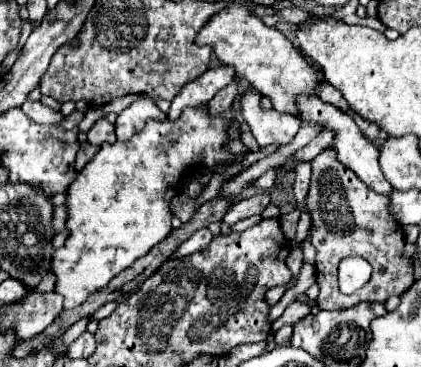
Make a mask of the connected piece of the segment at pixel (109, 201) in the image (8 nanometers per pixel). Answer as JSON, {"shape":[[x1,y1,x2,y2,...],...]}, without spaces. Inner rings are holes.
{"shape":[[207,106,185,108,181,118,171,122,147,122,145,130,129,138,127,142,113,142,99,148,99,152,77,172,75,180,67,190,67,240,65,246,53,252,51,272,55,274,55,292,65,298,65,308,75,308,87,300,89,294,101,290,119,272,129,268,137,258,145,256,155,244,163,242,171,230,173,212,169,208,171,198,177,194,181,178,183,182,197,168,215,170,217,166,235,162,235,156,227,152,227,142,231,140,227,130,233,124,231,114,209,114]]}

